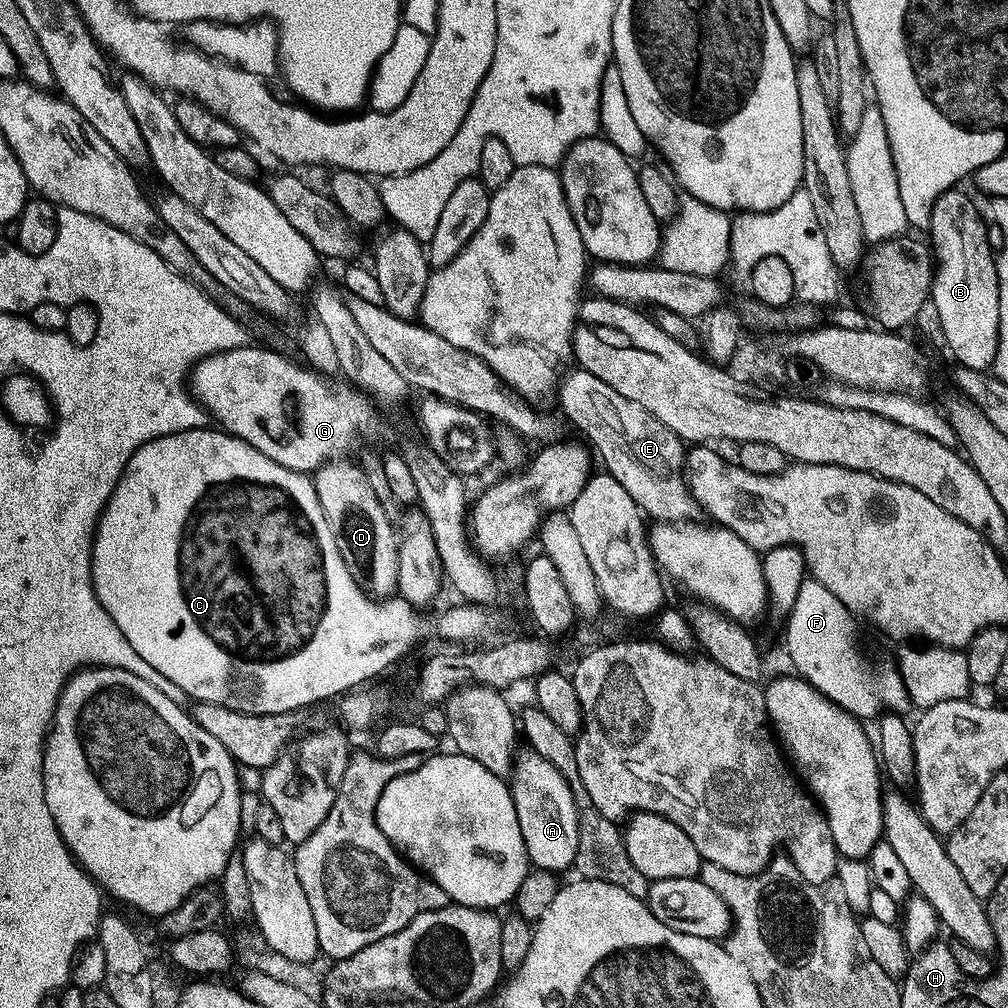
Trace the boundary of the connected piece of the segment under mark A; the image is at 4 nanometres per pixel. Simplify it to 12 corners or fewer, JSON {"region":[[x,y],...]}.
{"region":[[524,746],[510,787],[529,865],[555,874],[578,854],[564,775]]}

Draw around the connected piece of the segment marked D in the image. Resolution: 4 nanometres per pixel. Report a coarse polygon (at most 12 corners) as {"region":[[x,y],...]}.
{"region":[[360,465],[316,469],[338,554],[373,598],[397,591],[398,532]]}

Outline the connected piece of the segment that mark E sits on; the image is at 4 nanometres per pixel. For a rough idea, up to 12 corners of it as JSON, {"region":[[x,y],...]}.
{"region":[[582,367],[558,404],[645,517],[695,521],[685,441]]}

